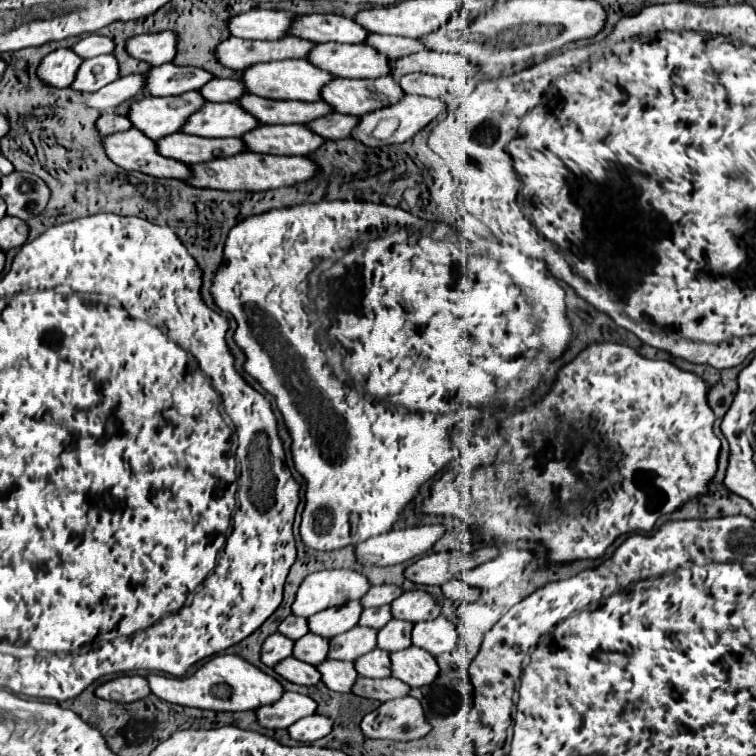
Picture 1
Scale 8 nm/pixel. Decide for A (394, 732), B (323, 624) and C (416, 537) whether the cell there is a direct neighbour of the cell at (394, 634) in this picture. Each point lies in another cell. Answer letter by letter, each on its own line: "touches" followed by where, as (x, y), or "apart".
A: apart
B: apart
C: apart

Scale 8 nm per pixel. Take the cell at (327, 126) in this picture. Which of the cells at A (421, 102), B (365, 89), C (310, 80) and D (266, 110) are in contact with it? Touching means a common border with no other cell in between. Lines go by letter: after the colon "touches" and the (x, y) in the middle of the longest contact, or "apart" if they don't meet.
A: touches (355, 127)
B: touches (346, 113)
C: apart
D: touches (319, 117)

